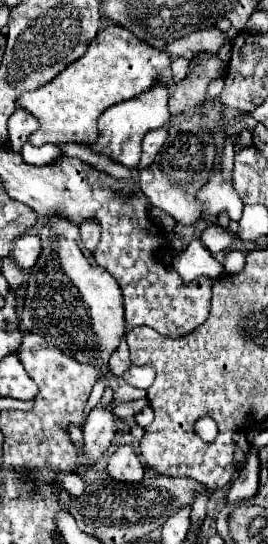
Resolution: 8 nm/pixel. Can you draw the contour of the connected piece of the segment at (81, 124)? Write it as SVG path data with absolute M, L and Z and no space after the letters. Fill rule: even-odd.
M110 26L90 42L82 58L66 66L54 80L46 82L46 86L24 92L16 104L40 122L40 128L30 136L30 144L94 144L98 140L100 114L122 100L136 98L154 86L154 82L172 82L170 56L138 40L130 30Z

